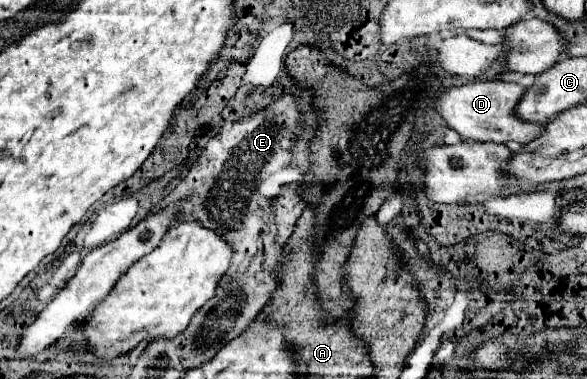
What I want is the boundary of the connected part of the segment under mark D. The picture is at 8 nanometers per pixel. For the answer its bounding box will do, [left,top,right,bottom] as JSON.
[435,81,543,143]

